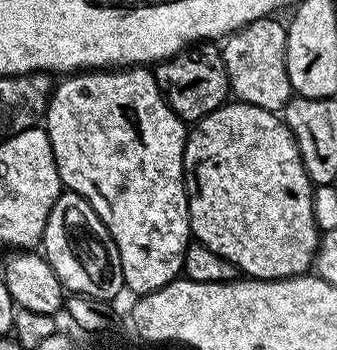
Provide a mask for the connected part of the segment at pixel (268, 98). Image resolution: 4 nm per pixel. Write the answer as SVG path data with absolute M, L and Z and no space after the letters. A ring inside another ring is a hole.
M279 18L255 19L240 31L233 32L223 40L222 54L231 94L239 102L280 113L289 106L294 92L286 73L288 29L276 19Z

